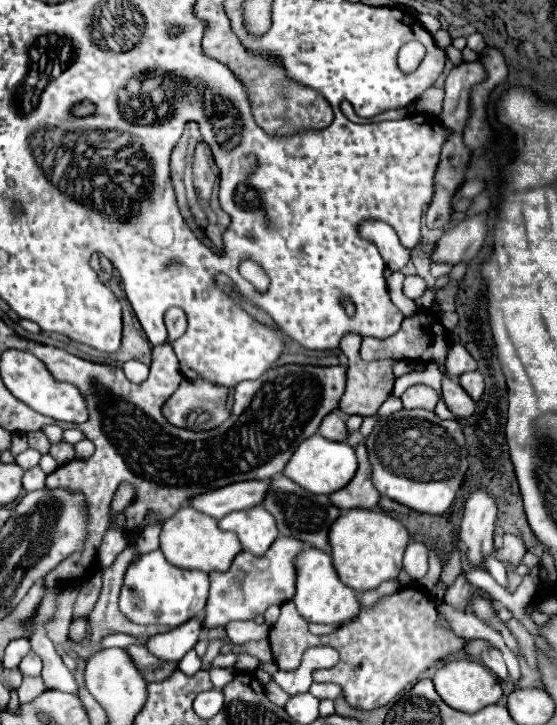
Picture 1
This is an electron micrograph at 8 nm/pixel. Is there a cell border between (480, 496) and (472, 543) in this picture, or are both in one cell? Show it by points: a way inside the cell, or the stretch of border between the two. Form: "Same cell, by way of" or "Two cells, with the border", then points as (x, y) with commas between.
Same cell, by way of (476, 520)

